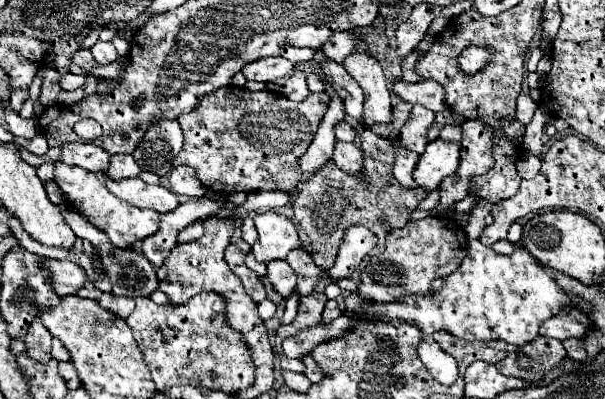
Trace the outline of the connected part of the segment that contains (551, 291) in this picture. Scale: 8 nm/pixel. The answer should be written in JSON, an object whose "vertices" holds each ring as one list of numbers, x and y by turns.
{"vertices":[[471,241,459,271,451,273,447,279,435,281,433,295,407,297,399,303,377,303,375,315,383,313,387,319,415,323,423,331,423,337,429,337,435,331,447,331,467,341,503,339,507,343,521,345,533,341,539,335,539,323,559,313,561,305,581,307,583,311,589,309,589,305,581,299,559,291,553,277,543,271,543,267,537,265,525,249,517,247,511,255,497,255,491,247]]}

